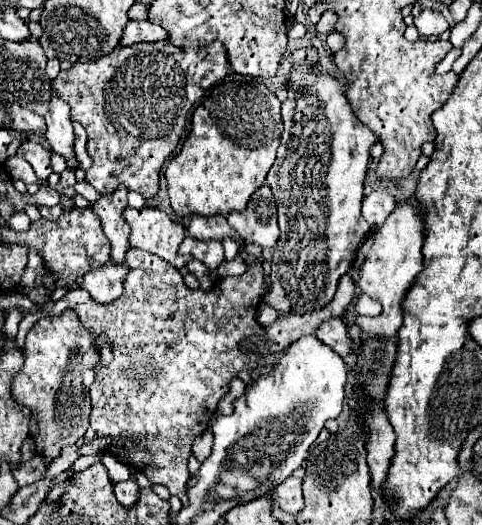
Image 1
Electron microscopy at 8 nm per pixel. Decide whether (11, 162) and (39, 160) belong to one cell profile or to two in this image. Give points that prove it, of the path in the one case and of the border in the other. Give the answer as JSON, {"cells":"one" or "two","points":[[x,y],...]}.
{"cells":"two","points":[[17,155],[25,159],[27,162],[29,162],[29,164],[31,164],[36,177],[39,179],[39,182],[45,182],[48,180]]}

